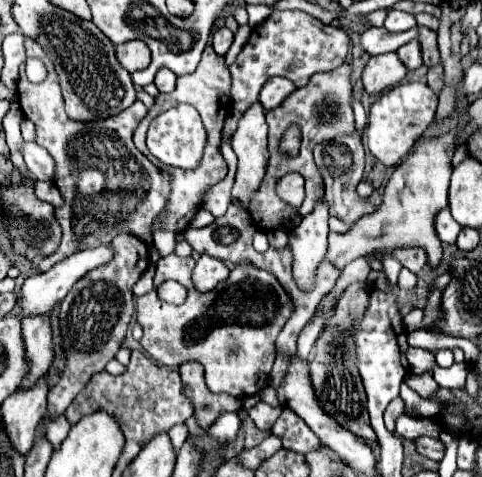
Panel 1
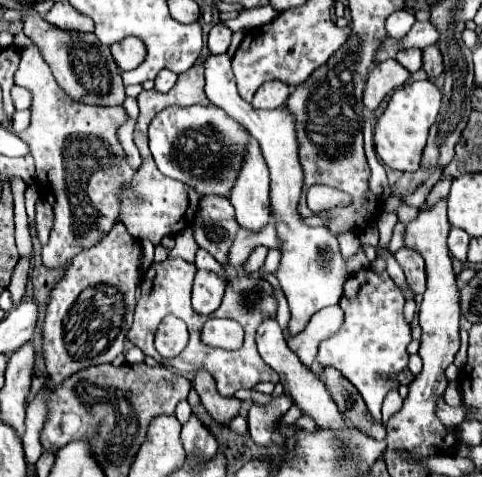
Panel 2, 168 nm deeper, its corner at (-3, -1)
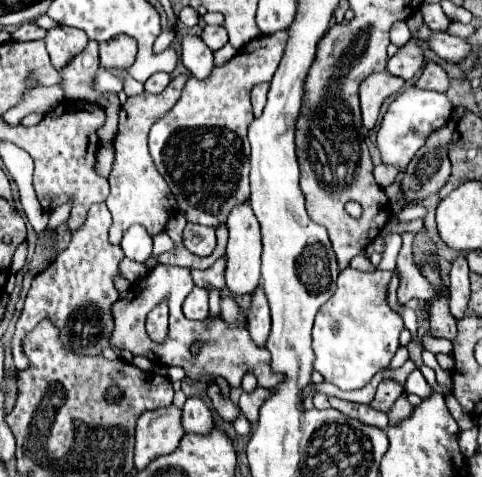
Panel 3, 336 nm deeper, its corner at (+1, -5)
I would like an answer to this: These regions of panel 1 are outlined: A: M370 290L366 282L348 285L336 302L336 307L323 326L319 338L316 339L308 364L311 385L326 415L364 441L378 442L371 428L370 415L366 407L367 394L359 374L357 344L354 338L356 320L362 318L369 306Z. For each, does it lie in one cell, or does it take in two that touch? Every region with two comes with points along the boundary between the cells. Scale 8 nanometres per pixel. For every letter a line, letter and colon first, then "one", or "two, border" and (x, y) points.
A: one

